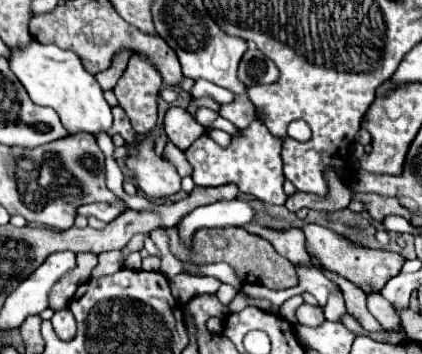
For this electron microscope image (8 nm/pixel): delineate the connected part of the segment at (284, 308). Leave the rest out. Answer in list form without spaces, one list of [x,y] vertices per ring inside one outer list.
[[[295,295],[295,297],[291,297],[287,303],[281,305],[281,315],[287,315],[287,319],[289,319],[293,325],[297,325],[297,321],[295,321],[295,309],[297,309],[301,303],[303,303],[303,297],[301,297],[301,295]]]

